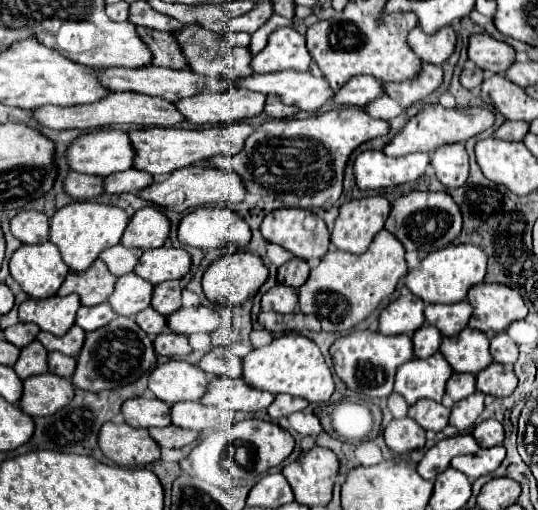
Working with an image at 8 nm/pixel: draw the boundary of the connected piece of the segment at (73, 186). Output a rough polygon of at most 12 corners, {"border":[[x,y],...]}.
{"border":[[70,172],[64,182],[74,200],[104,192],[104,178]]}

